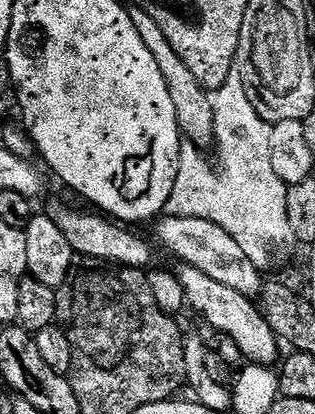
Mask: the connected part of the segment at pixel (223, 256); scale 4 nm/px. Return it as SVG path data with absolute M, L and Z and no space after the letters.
M164 215L155 222L154 228L160 236L161 243L178 257L179 262L200 269L204 275L236 289L246 297L254 299L263 292L264 282L262 283L261 270L252 263L252 259L246 255L242 245L239 245L236 239L216 223L198 218Z

